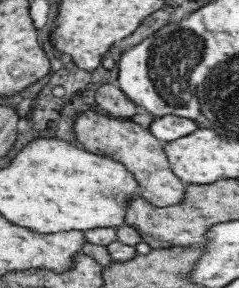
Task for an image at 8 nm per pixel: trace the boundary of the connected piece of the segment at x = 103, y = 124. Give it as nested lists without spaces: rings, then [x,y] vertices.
[[[82,111],[74,119],[75,141],[92,153],[108,156],[120,162],[139,186],[140,195],[154,206],[170,206],[183,197],[184,184],[171,172],[162,151],[162,141],[156,139],[148,128],[142,128],[132,119],[120,119],[111,115],[100,115],[96,111]]]

